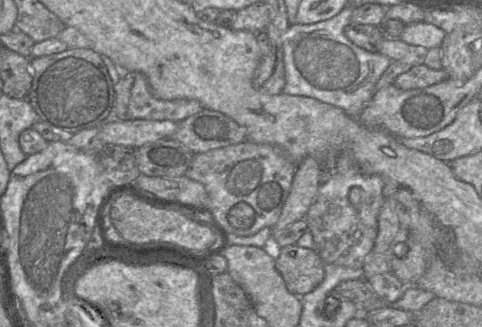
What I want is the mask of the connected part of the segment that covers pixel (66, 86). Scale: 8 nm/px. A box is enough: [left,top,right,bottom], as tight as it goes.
[27,48,115,142]

